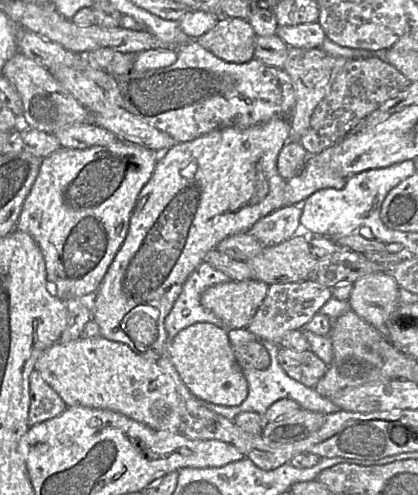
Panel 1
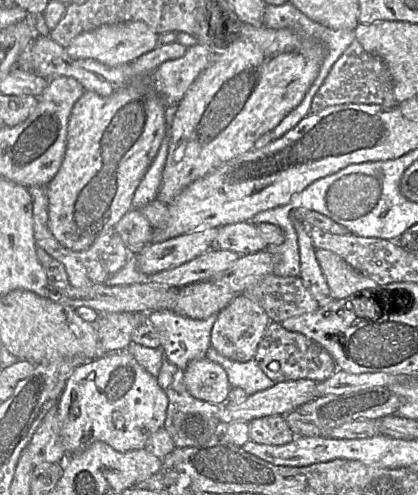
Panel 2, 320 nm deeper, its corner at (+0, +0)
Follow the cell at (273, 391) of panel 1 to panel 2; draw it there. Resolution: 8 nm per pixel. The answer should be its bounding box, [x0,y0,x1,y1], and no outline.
[206,346,275,396]

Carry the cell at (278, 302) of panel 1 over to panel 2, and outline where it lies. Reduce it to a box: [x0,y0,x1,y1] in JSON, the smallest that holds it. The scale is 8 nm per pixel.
[211,294,271,362]

